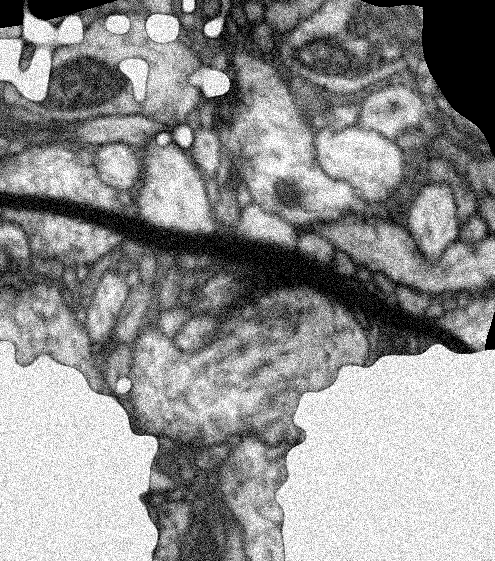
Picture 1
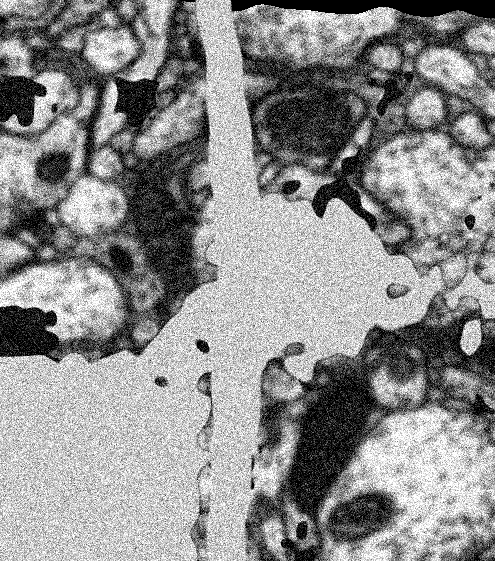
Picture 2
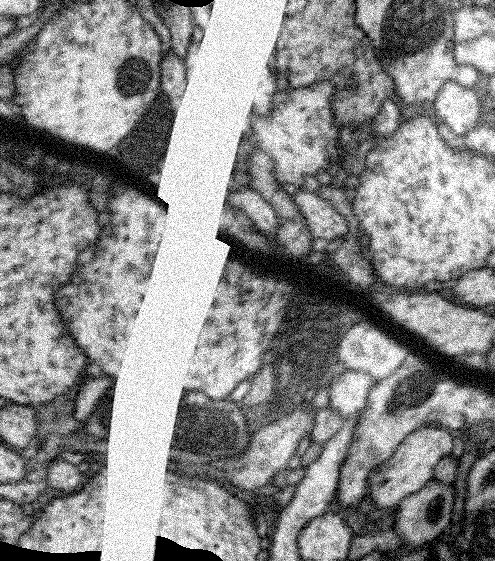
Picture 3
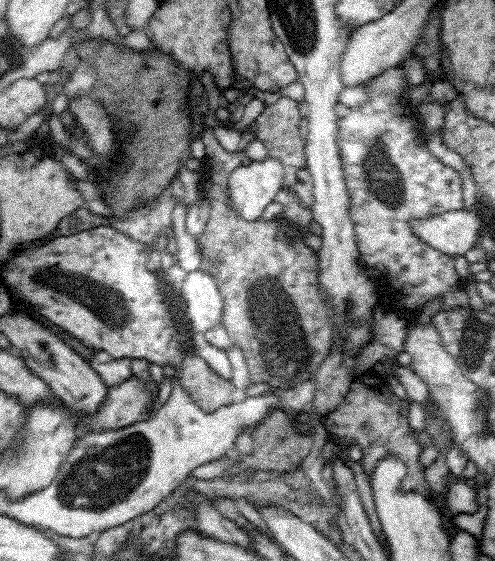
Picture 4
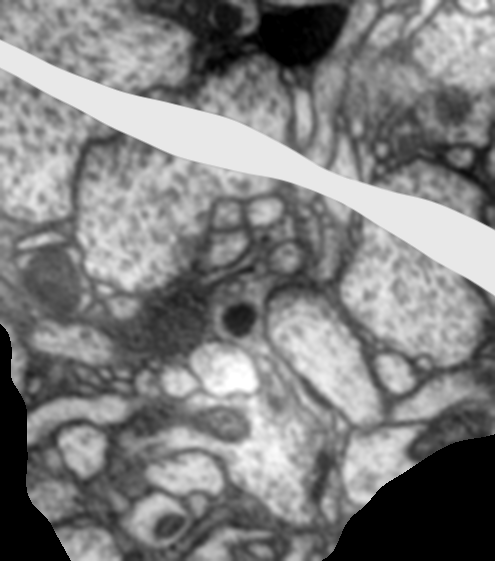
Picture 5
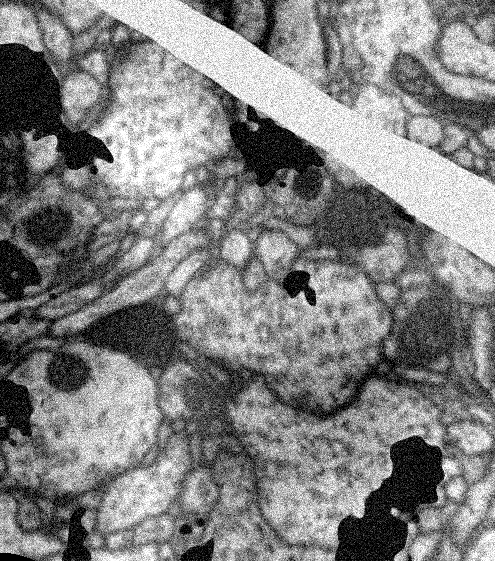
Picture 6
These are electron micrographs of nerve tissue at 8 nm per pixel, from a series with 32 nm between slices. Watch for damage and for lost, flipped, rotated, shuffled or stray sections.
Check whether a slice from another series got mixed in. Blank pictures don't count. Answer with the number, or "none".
4

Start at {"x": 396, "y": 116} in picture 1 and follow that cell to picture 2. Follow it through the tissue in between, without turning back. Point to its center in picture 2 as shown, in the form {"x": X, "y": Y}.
{"x": 9, "y": 63}

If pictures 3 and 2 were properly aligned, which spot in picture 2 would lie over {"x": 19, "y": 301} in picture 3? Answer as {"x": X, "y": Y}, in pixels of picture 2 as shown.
{"x": 445, "y": 222}

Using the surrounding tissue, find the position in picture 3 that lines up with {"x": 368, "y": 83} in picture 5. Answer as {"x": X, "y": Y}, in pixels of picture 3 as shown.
{"x": 289, "y": 142}

